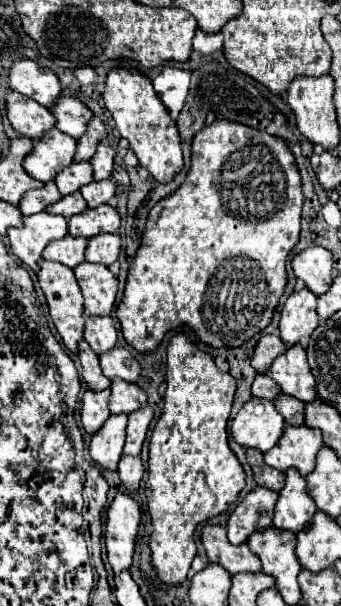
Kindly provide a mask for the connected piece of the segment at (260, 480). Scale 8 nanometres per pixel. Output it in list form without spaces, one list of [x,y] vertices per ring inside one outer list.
[[[246,450],[246,460],[254,472],[254,480],[258,486],[264,486],[264,488],[274,490],[274,492],[282,490],[286,474],[276,474],[274,470],[270,470],[270,466],[264,464],[262,454],[258,454],[258,450]]]

